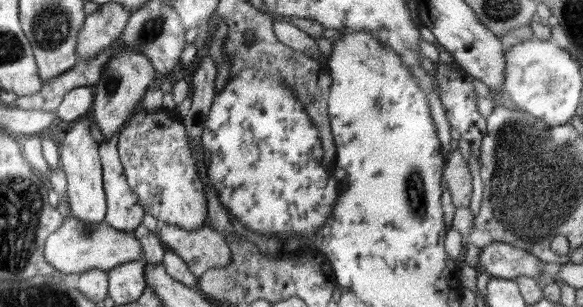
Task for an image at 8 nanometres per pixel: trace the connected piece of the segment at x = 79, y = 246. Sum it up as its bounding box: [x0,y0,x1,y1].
[43,215,143,275]

